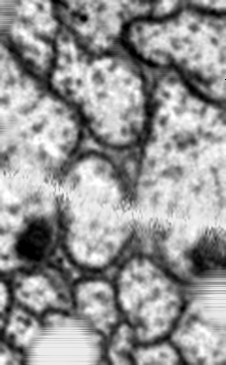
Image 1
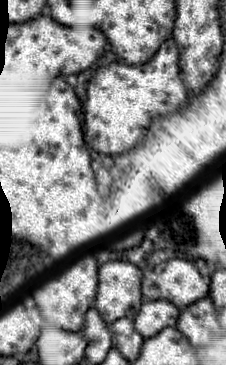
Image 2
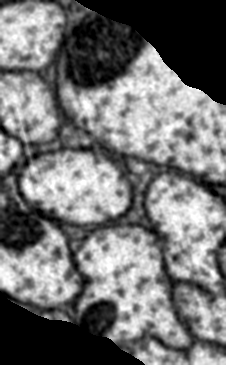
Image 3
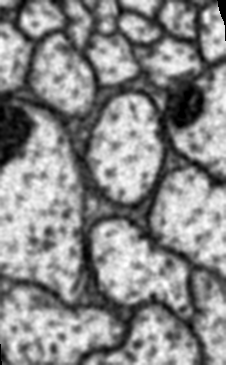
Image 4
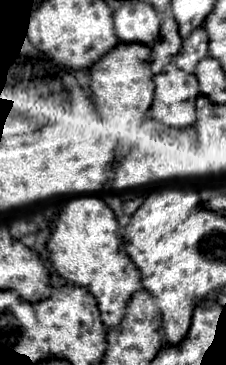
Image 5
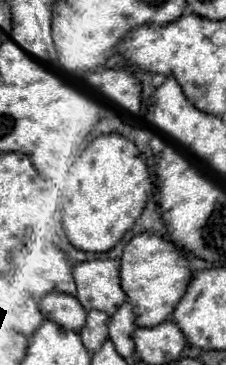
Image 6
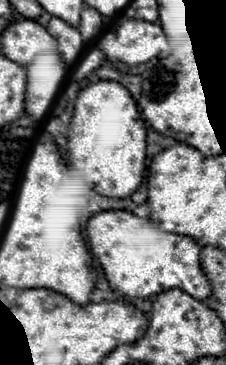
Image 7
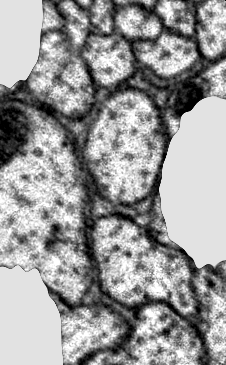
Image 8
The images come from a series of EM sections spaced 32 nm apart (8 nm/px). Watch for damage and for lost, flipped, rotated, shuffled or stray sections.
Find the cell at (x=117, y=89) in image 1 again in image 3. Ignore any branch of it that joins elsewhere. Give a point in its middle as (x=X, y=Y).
(x=193, y=222)

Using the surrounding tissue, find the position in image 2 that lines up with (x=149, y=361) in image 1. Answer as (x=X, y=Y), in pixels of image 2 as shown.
(x=67, y=349)

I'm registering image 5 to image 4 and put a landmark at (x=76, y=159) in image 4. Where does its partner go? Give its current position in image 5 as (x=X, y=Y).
(x=110, y=161)

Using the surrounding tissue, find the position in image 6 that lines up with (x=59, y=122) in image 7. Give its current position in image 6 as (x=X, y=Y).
(x=143, y=225)

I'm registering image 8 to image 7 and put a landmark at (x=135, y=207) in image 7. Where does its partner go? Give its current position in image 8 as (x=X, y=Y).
(x=138, y=215)

